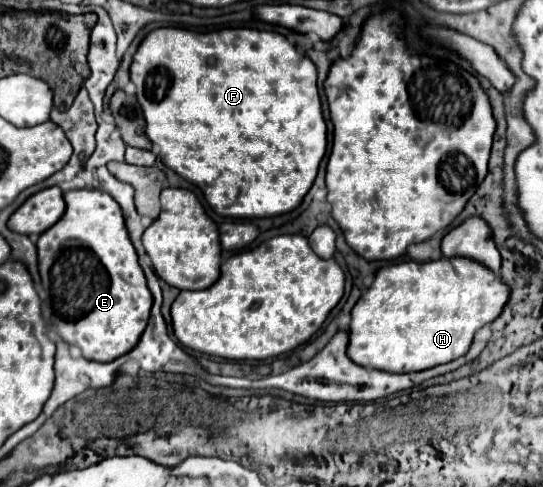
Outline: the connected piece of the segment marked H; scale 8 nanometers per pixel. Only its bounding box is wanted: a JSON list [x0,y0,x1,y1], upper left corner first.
[347,257,509,373]

